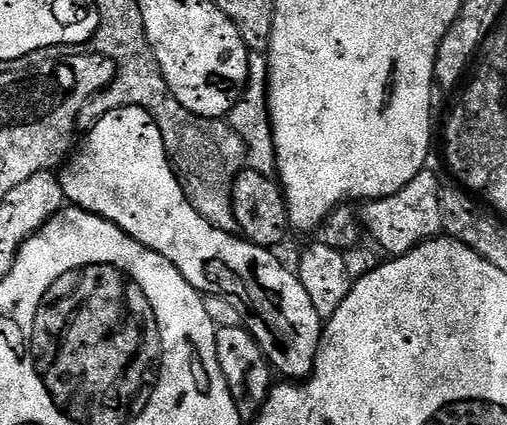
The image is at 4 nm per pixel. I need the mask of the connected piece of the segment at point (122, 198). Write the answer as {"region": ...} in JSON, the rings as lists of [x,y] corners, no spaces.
{"region":[[[133,107],[108,112],[84,139],[81,149],[79,144],[59,172],[66,201],[74,208],[94,212],[104,220],[110,220],[132,240],[167,258],[167,262],[175,265],[179,274],[183,274],[183,278],[187,278],[189,285],[198,292],[205,296],[225,296],[227,302],[231,302],[231,306],[239,310],[244,331],[253,335],[254,342],[269,359],[268,367],[274,373],[282,372],[285,375],[282,377],[289,382],[301,382],[309,377],[315,366],[323,321],[315,310],[310,295],[304,290],[298,273],[292,267],[289,269],[276,256],[276,251],[261,248],[240,235],[211,226],[211,222],[207,222],[207,218],[203,218],[203,214],[199,214],[199,210],[191,206],[169,165],[169,156],[163,146],[163,134],[159,134],[159,126],[155,126],[151,114],[147,114],[147,110],[142,108]]]}

